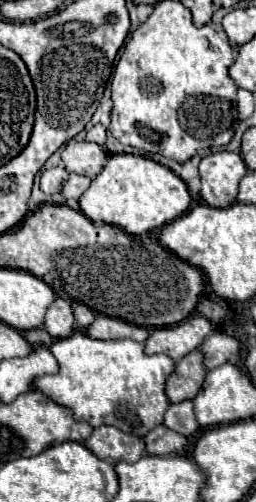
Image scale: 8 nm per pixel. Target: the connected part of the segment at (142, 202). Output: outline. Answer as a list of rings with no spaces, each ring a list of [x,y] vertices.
[[[111,155],[99,177],[79,199],[81,211],[95,223],[117,225],[131,235],[147,233],[181,217],[191,207],[191,195],[183,179],[171,169],[141,155]]]

